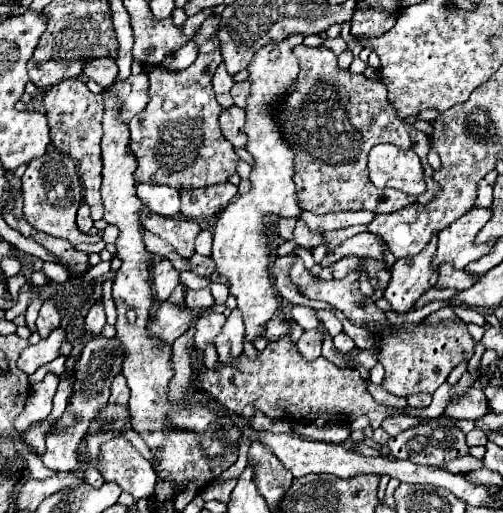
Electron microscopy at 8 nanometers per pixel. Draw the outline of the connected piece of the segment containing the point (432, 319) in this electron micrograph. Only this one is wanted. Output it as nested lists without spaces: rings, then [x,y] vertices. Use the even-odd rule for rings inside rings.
[[[443,307],[439,309],[438,311],[430,314],[424,319],[424,322],[426,324],[436,324],[437,322],[440,322],[441,320],[445,319],[458,319],[458,317],[453,312],[452,308],[450,307]]]

